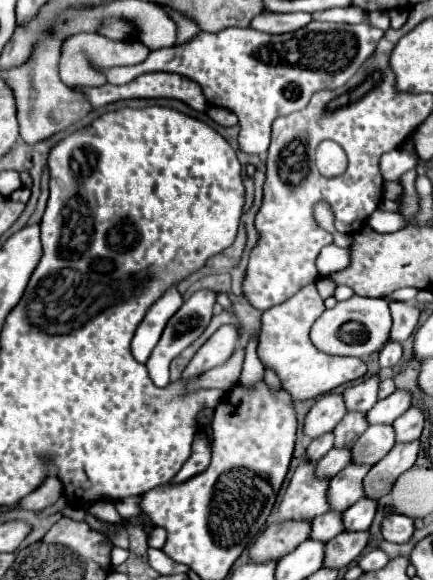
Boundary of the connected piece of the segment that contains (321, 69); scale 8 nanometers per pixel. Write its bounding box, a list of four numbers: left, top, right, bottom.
[106,21,384,157]

